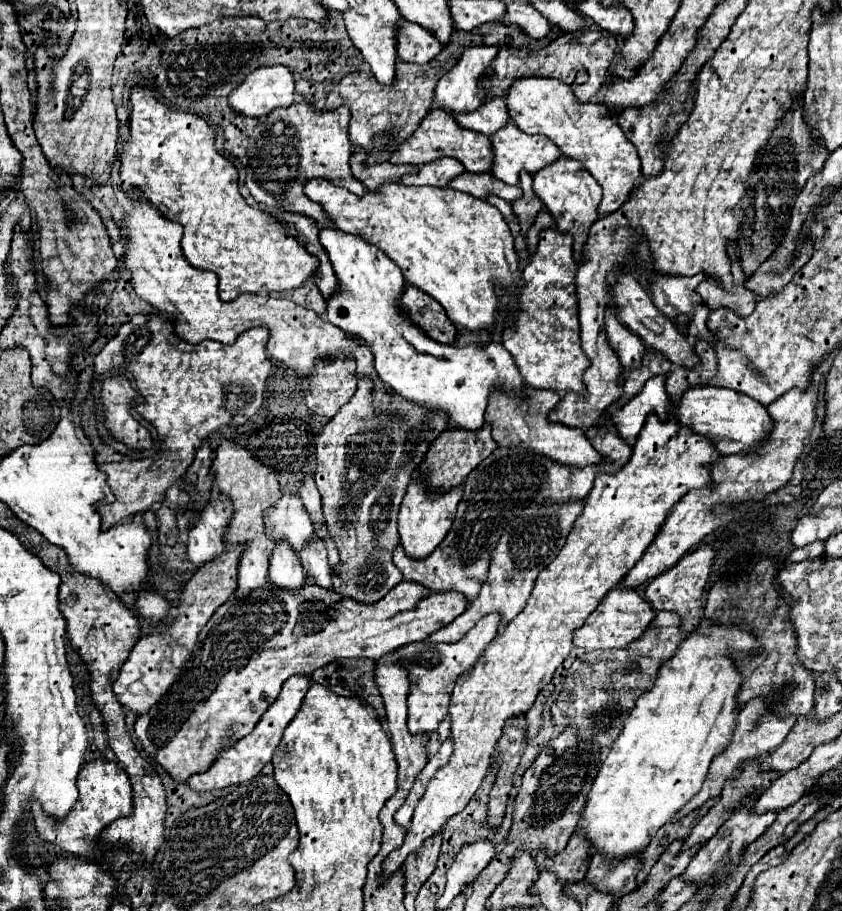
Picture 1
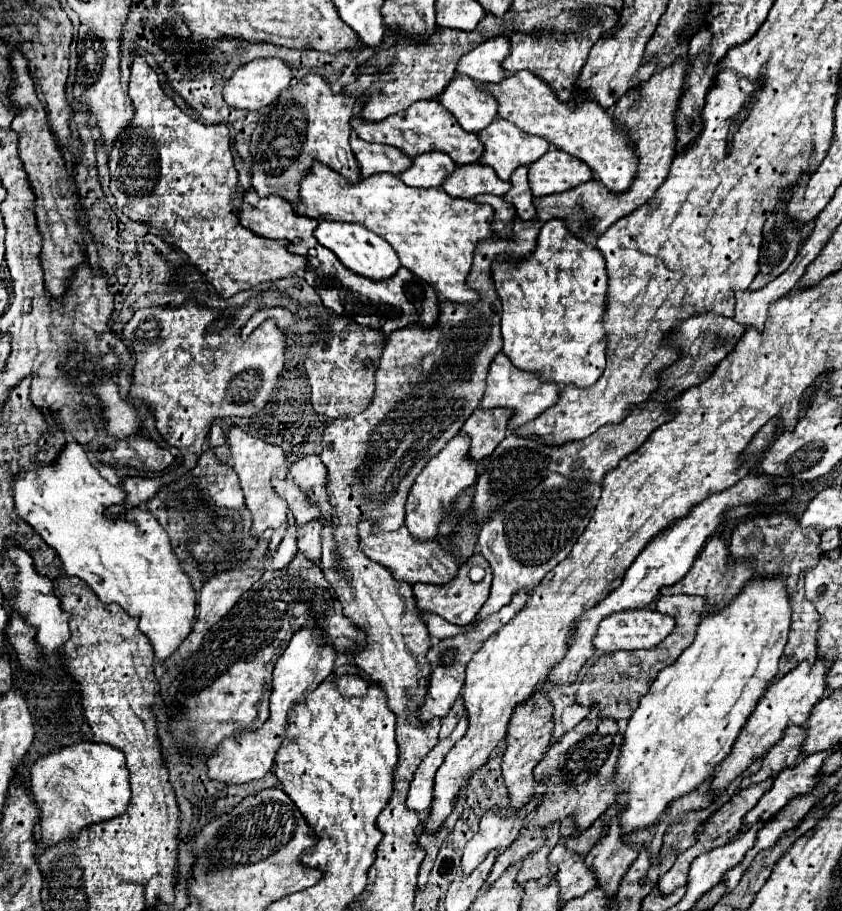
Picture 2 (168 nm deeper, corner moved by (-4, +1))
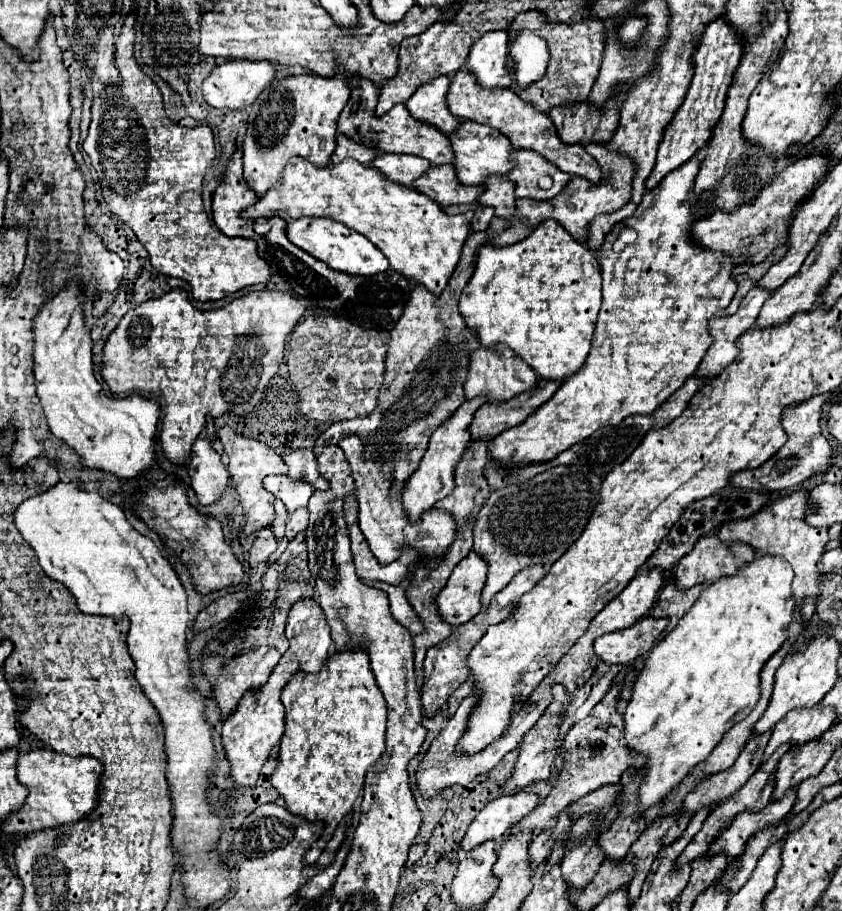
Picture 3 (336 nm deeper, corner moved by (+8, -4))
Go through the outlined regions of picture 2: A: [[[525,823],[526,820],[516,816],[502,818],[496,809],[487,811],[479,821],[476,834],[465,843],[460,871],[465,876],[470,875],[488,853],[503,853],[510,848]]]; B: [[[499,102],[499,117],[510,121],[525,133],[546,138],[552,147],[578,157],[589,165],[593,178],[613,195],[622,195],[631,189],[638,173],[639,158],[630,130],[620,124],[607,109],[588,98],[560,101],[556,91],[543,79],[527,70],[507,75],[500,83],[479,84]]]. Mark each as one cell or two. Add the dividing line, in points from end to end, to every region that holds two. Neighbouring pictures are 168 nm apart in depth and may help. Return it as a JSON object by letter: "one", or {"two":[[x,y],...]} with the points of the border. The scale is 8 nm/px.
{"A":"one","B":"one"}

